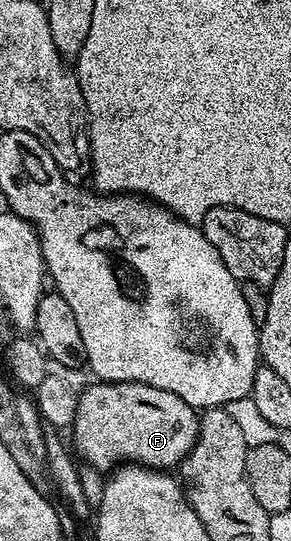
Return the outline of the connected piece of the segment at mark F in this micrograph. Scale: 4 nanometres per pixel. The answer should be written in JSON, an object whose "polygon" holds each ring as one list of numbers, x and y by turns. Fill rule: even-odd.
{"polygon":[[92,381,79,394,77,411,70,426,70,432,72,432,70,443,75,454,77,456,80,454,87,466,96,467,102,473,111,472,121,465,176,469,190,453,198,437,199,428,200,415,197,408,191,407,189,403,182,401,182,397,166,389,154,389,154,385,145,383]]}

